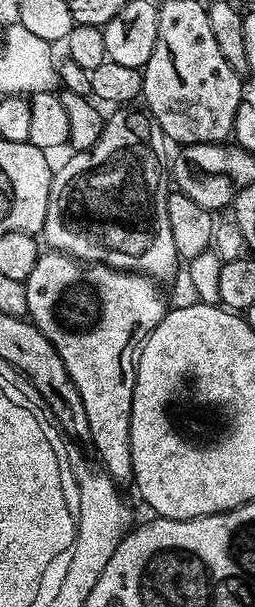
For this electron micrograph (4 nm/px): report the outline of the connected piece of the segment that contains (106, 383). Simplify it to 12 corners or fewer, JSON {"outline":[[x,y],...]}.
{"outline":[[44,252],[26,316],[81,391],[102,472],[133,481],[152,278]]}

